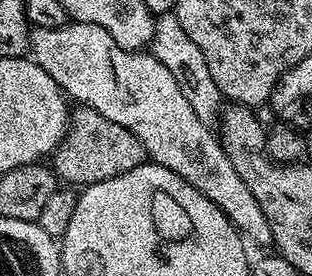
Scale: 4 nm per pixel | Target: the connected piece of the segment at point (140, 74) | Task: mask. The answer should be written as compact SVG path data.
M69 21L64 27L57 29L34 28L31 32L29 51L35 63L41 65L41 69L45 69L49 77L53 77L60 91L70 96L76 104L97 109L101 117L109 117L109 121L117 121L117 125L129 129L129 133L133 133L133 137L141 141L150 162L160 163L165 169L177 173L177 177L189 181L193 189L209 197L209 201L216 203L225 213L225 217L235 226L240 236L248 240L251 238L259 247L272 246L273 240L267 218L261 213L261 207L257 205L253 193L249 193L241 177L237 177L237 171L233 169L233 165L223 152L216 132L212 128L210 131L207 128L210 126L201 117L197 117L193 105L189 105L173 73L169 73L169 69L165 69L165 65L161 65L161 61L155 58L154 54L125 49L108 31L101 29L101 25L78 21Z

